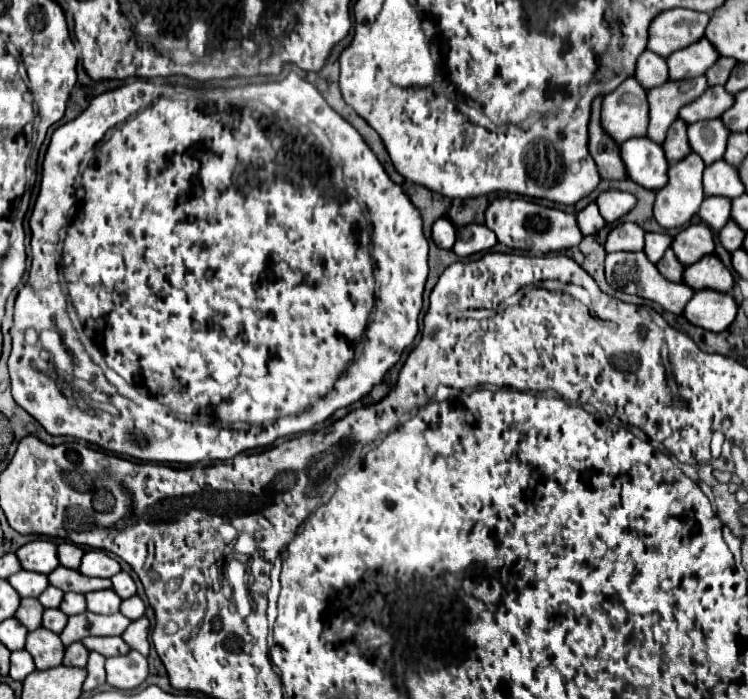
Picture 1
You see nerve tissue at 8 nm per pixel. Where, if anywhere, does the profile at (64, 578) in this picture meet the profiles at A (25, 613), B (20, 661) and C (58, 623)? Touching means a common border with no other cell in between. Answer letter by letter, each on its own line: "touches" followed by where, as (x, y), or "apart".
A: apart
B: apart
C: apart

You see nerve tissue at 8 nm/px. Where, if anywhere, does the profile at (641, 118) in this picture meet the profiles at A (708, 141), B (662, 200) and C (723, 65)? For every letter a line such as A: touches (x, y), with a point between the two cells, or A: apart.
A: apart
B: apart
C: apart

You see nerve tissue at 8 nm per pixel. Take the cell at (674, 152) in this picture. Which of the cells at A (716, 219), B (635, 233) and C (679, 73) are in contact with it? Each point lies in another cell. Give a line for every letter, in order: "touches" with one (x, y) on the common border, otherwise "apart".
A: apart
B: apart
C: apart

